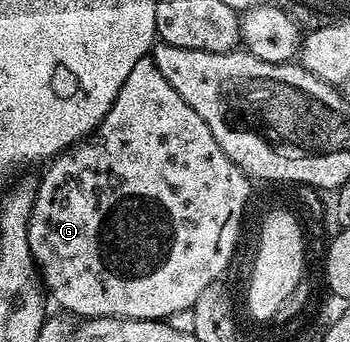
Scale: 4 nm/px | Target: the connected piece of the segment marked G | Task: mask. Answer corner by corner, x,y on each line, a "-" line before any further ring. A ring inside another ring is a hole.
147,55
132,67
128,79
124,79
124,87
116,95
108,115
104,115
102,122
94,128
93,133
85,141
79,141
77,145
59,153
45,166
46,174
42,182
37,182
34,191
34,205
30,209
30,222
28,231
28,243
34,256
34,264
40,270
40,276
45,292
49,300
54,301
67,314
75,313
78,319
92,317
127,317
128,319
140,319
141,321
161,321
174,319
177,313
193,310
196,299
213,281
219,280
222,272
230,265
234,257
234,248
238,245
238,232
242,229
242,212
250,201
251,178
224,151
220,151
220,143
208,131
208,123
180,99
176,87
160,75
153,56

